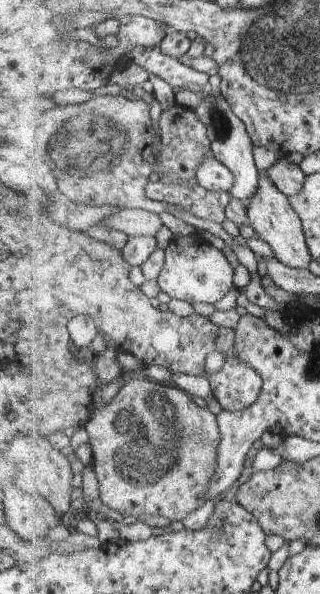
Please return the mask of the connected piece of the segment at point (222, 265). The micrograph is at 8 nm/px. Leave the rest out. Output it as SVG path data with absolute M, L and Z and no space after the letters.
M196 233L184 237L177 236L166 247L166 263L158 281L163 292L173 299L195 304L215 304L223 300L229 290L234 288L233 271L225 254L209 244L209 239Z

